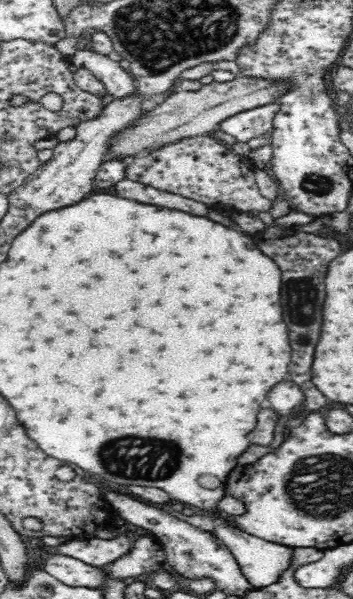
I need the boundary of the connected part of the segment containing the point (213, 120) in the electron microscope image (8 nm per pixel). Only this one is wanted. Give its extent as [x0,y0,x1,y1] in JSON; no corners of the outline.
[103,75,295,162]

